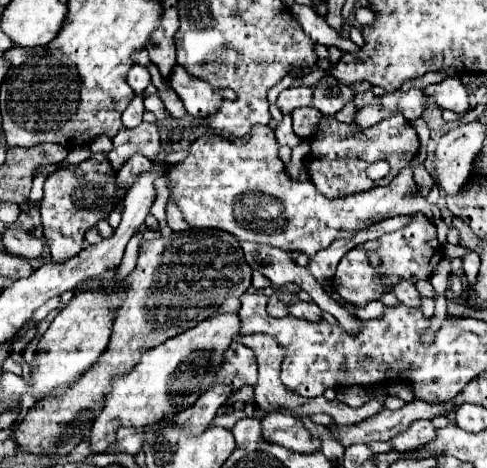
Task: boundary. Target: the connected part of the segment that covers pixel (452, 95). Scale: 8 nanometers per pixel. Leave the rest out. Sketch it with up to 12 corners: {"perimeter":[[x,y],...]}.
{"perimeter":[[460,77],[428,85],[424,93],[442,109],[466,113],[468,91]]}

